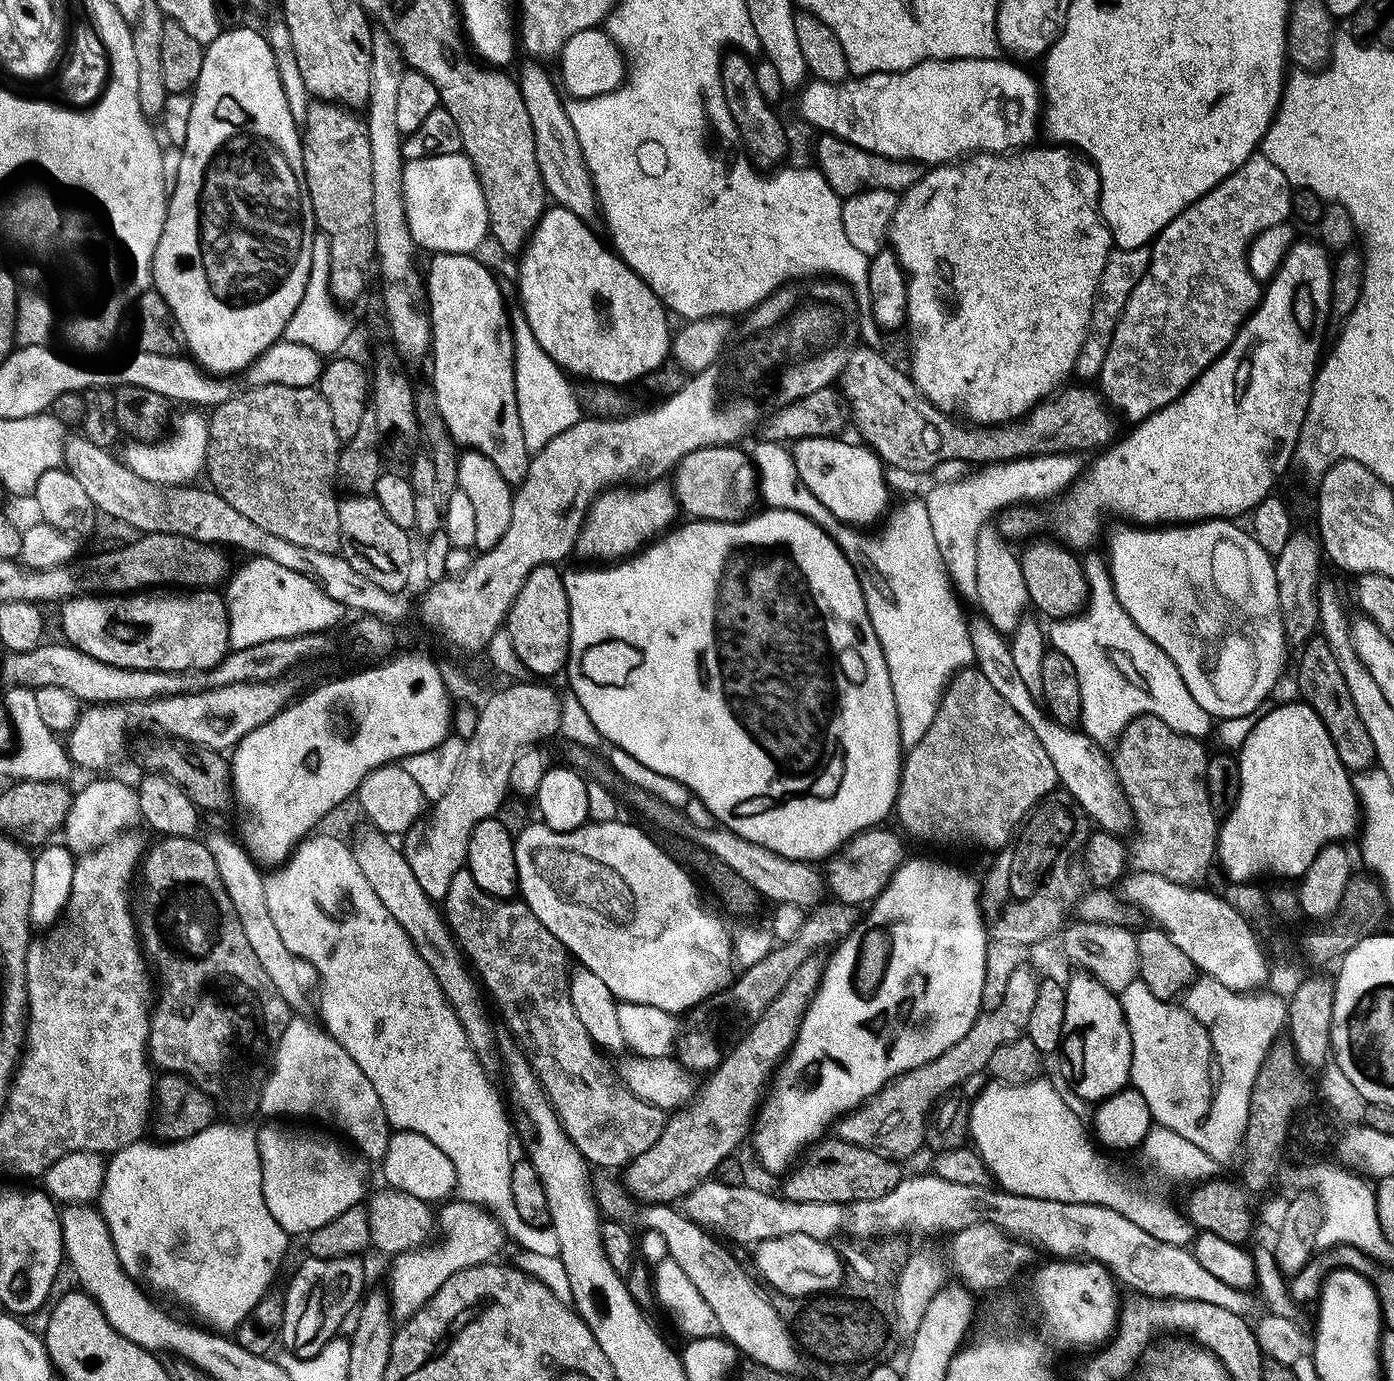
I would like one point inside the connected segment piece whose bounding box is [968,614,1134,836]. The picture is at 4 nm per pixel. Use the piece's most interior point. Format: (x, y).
(1081, 766)

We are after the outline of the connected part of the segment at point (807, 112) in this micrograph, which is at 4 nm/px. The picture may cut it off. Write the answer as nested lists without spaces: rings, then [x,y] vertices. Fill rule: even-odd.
[[[1008,58],[1000,59],[924,60],[904,72],[875,72],[873,76],[849,78],[843,84],[812,80],[799,93],[800,116],[810,127],[821,128],[821,133],[885,156],[887,160],[939,166],[959,162],[978,152],[1011,154],[1027,149],[1035,141],[1032,139],[1036,136],[1036,123],[1042,120],[1042,88],[1037,77],[1035,80],[1026,69],[1019,68],[1024,66]]]

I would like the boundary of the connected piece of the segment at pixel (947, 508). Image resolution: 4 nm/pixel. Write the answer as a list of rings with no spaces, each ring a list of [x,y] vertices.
[[[1047,452],[1045,456],[1023,456],[1017,460],[1005,460],[1003,464],[986,464],[979,469],[977,476],[968,476],[965,480],[956,480],[953,484],[940,484],[932,488],[928,496],[923,497],[926,514],[930,518],[930,526],[934,530],[934,542],[938,542],[938,550],[947,553],[948,536],[968,536],[974,538],[981,528],[989,523],[992,515],[1003,513],[1019,502],[1036,502],[1043,496],[1052,496],[1055,492],[1063,493],[1076,483],[1082,472],[1081,457],[1075,452]]]

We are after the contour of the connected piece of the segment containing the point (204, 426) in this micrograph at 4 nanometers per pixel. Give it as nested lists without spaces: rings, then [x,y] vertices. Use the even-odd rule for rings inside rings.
[[[184,410],[184,413],[178,415],[172,424],[172,434],[169,438],[162,440],[157,439],[153,444],[146,442],[132,442],[124,454],[125,463],[128,467],[135,470],[140,477],[154,481],[156,484],[166,485],[191,485],[199,475],[203,475],[207,467],[208,448],[209,448],[209,424],[204,414],[200,414],[198,410]]]

